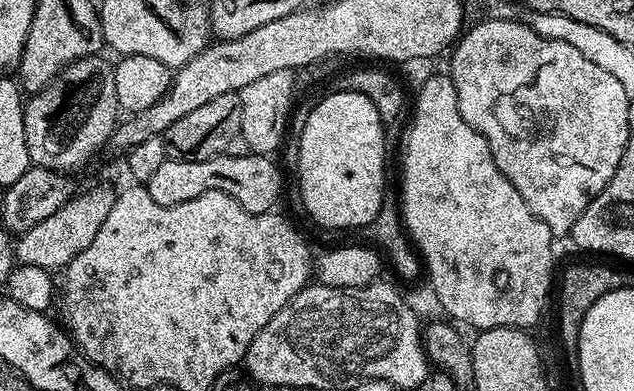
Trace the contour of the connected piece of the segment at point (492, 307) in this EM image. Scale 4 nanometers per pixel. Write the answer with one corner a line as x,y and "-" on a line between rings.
442,74
442,76
428,77
418,88
418,101
415,104
413,101
412,112
413,108
414,121
411,124
409,121
408,131
405,133
405,136
407,135
406,157
402,160
400,215
404,221
405,231
408,233
410,240
416,245
417,251
424,261
425,271
427,273
430,271
429,286
434,288
437,297
440,298
440,304
445,315
459,325
466,325
479,330
484,328
533,329
533,324
541,318
542,311
546,308
546,299
549,296
551,299
552,296
552,281
556,276
556,268
554,272
554,243
556,243
554,233
548,230
548,226
544,221
536,218
536,214
532,214
532,210
528,210
528,202
524,202
524,198
520,198
516,186
512,186
512,182
508,182
508,178
504,178
504,174
500,174
486,139
476,130
472,130
472,126
468,126
468,122
464,122
456,98
456,86
450,80
449,75

